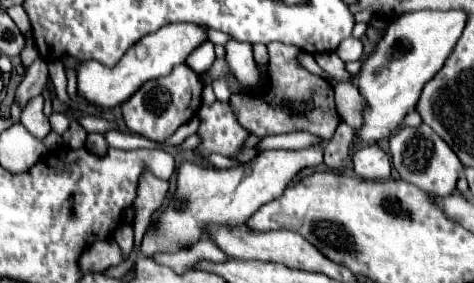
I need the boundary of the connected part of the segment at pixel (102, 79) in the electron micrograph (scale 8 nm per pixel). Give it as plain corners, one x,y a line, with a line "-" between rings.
165,25
163,29
143,37
139,43
135,43
121,59
115,69
107,69
107,65
99,65
97,61
87,61
79,65
77,69
77,95
83,97
89,103
95,103
99,107
115,107
123,101
127,101
143,83
155,77
163,77
171,73
175,65
181,65
185,57
203,41
207,39
207,33
199,25

